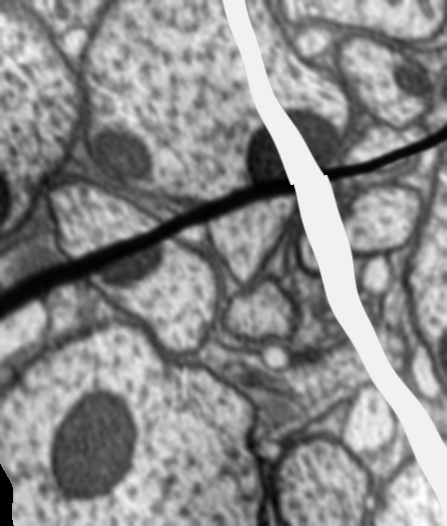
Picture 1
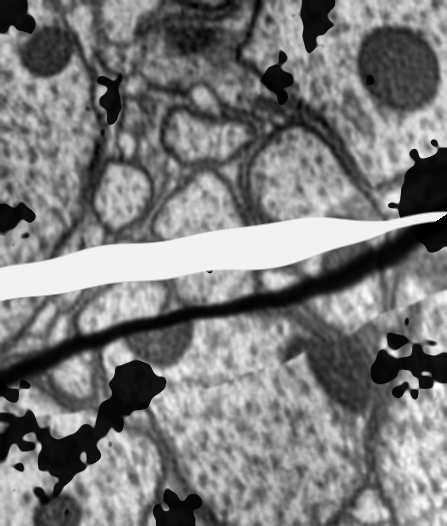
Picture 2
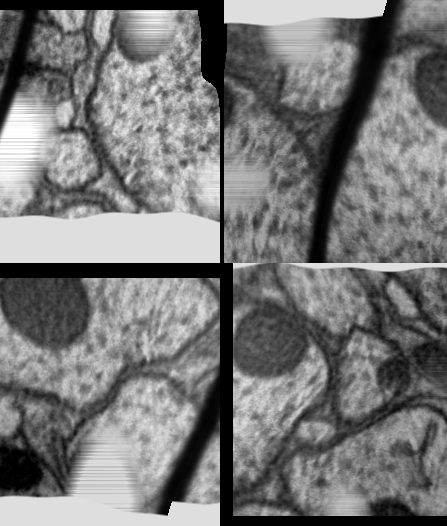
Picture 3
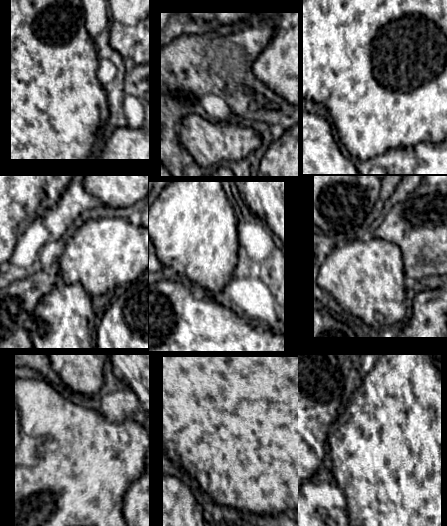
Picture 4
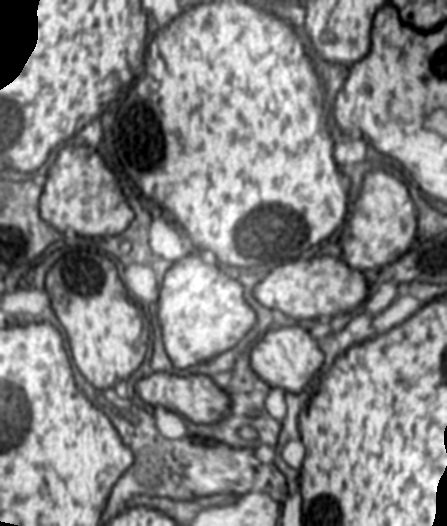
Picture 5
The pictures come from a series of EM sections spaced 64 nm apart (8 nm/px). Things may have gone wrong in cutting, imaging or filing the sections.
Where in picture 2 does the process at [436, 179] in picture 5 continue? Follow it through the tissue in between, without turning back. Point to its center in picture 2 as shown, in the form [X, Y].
[44, 511]

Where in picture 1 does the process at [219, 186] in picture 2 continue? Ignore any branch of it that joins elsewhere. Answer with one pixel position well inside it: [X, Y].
[246, 216]

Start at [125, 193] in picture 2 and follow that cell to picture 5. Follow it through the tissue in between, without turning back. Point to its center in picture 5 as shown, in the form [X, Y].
[284, 358]

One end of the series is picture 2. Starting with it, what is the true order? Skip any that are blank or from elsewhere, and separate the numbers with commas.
2, 5, 4, 3, 1

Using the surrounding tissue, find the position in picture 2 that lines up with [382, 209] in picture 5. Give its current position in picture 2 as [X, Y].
[70, 366]

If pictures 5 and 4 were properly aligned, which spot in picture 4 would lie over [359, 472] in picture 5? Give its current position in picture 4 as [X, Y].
[20, 77]

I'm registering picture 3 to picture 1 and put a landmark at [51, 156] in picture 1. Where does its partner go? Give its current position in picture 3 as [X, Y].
[284, 134]

